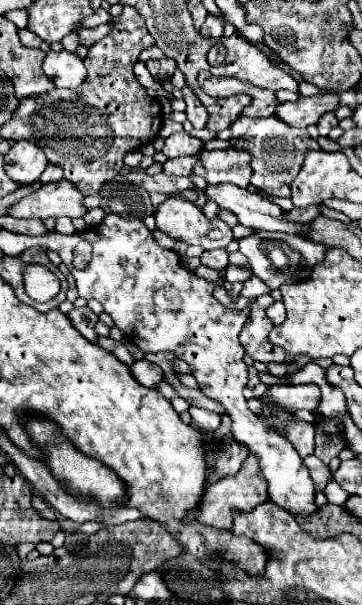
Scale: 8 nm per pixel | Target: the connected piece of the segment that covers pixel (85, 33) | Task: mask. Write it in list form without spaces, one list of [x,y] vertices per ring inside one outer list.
[[[104,24],[104,26],[98,26],[98,28],[94,28],[94,30],[86,30],[86,28],[78,26],[74,32],[78,34],[78,42],[80,42],[80,46],[88,46],[88,48],[90,48],[96,40],[104,38],[104,34],[110,32],[110,26]]]

